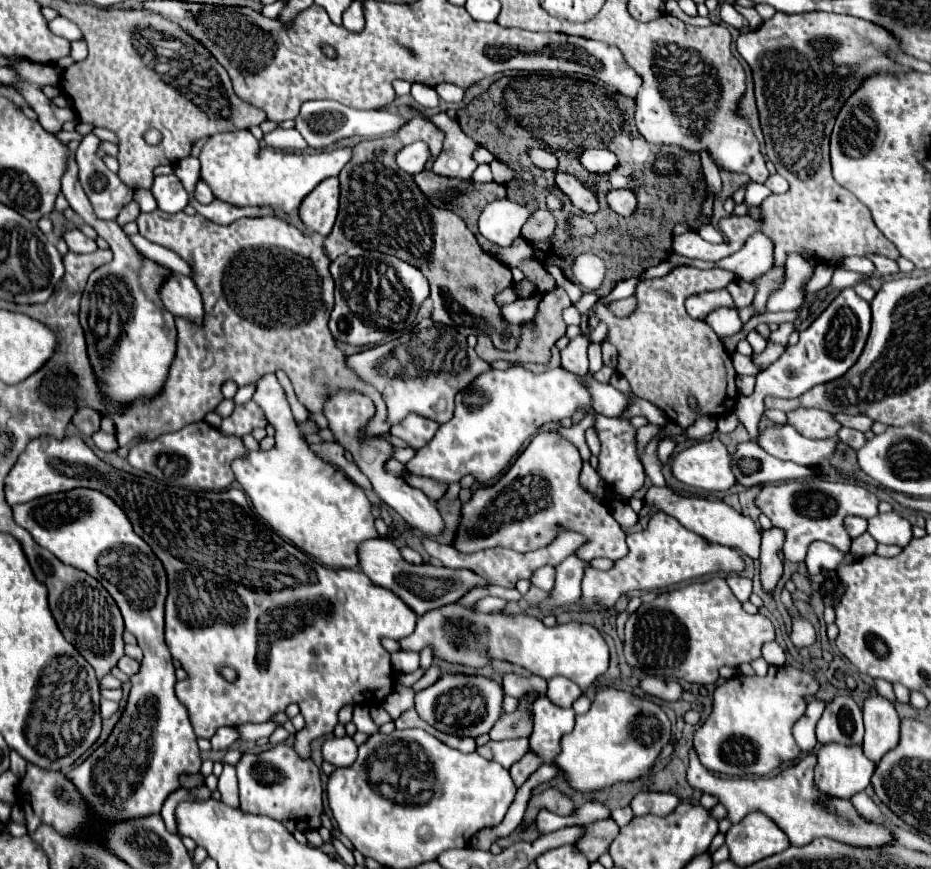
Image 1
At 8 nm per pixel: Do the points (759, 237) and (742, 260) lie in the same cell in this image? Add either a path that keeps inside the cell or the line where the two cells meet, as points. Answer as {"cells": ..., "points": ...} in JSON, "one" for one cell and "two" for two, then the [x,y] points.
{"cells":"one","points":[[751,249]]}

